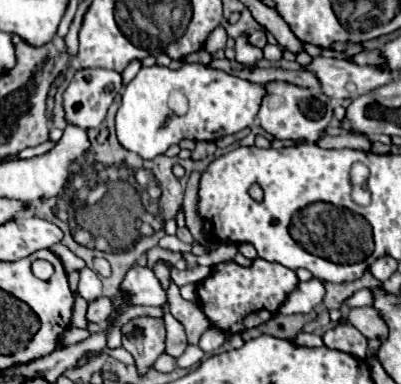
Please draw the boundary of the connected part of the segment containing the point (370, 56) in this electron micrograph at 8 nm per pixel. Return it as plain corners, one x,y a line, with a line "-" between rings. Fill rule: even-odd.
361,50
359,54
353,56
351,62
359,64
359,66
375,66
375,64
381,64
383,58
381,58
381,54
377,50

